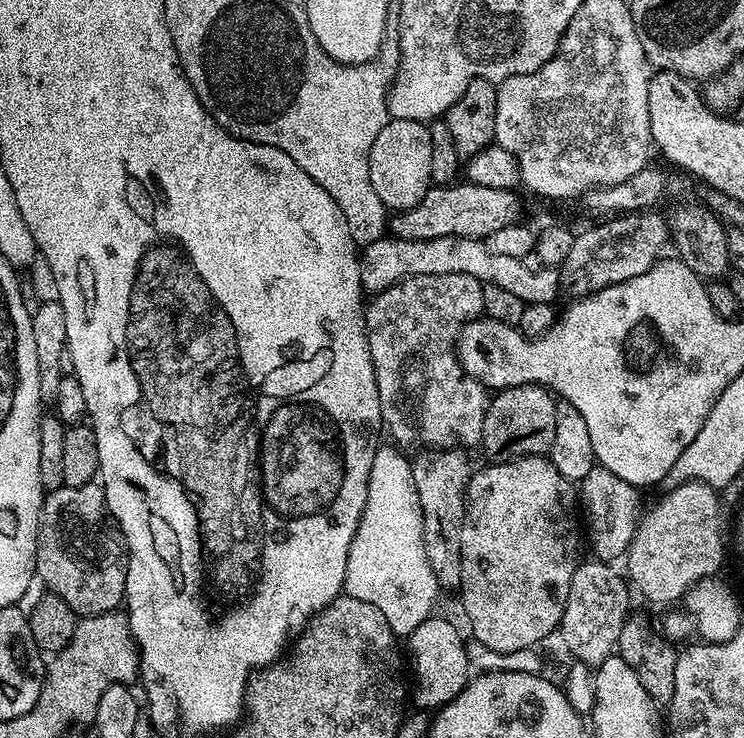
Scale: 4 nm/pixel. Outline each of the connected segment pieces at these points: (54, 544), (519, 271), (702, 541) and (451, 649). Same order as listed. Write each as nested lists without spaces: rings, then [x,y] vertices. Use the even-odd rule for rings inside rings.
[[[93,482],[77,488],[56,488],[45,495],[44,505],[38,513],[36,530],[36,576],[44,579],[48,587],[45,589],[51,595],[62,597],[80,618],[114,612],[125,603],[127,573],[126,548],[119,531],[110,523],[104,503],[104,490],[99,483]]]
[[[389,235],[387,238],[381,238],[363,245],[360,257],[360,286],[365,293],[375,294],[383,292],[384,289],[393,287],[405,280],[407,276],[425,276],[426,274],[470,274],[470,278],[478,278],[480,283],[497,284],[510,294],[522,298],[524,305],[534,303],[546,303],[555,305],[556,295],[562,288],[562,276],[555,267],[540,266],[537,272],[528,265],[527,259],[519,260],[512,256],[503,254],[493,254],[483,240],[474,238],[462,238],[461,236],[447,236],[446,238],[430,238],[429,240],[399,240],[397,236]]]
[[[687,480],[682,486],[671,489],[667,493],[668,497],[649,514],[646,515],[639,521],[636,525],[636,532],[633,534],[632,542],[628,547],[626,553],[626,561],[628,560],[628,572],[627,575],[630,577],[632,575],[631,583],[634,585],[636,583],[636,588],[645,596],[648,600],[653,600],[656,604],[672,604],[675,600],[683,601],[688,595],[688,589],[692,587],[693,584],[699,583],[700,580],[707,580],[709,578],[715,577],[716,572],[724,564],[724,528],[720,525],[720,495],[721,493],[717,489],[712,488],[711,485],[705,484],[703,480]]]
[[[433,614],[407,637],[406,648],[412,651],[410,672],[416,675],[416,704],[420,710],[439,710],[449,704],[468,685],[470,661],[468,644],[460,637],[460,632],[439,614]],[[433,708],[433,709],[432,709]]]

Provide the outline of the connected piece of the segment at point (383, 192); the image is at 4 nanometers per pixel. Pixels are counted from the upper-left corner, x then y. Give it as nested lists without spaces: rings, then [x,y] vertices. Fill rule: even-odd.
[[[389,119],[370,150],[370,182],[374,192],[389,211],[412,209],[424,200],[431,187],[431,129],[412,119]]]

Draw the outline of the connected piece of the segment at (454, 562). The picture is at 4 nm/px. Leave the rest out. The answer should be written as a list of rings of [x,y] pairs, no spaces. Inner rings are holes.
[[[432,450],[427,454],[420,454],[417,460],[411,461],[412,477],[414,478],[414,486],[418,486],[418,502],[422,506],[422,522],[424,523],[424,545],[426,546],[426,558],[430,562],[430,570],[434,570],[434,578],[440,583],[441,589],[452,590],[459,589],[462,582],[462,526],[464,525],[464,505],[468,494],[468,484],[472,481],[472,474],[474,471],[473,465],[468,465],[468,460],[463,451],[460,450]]]

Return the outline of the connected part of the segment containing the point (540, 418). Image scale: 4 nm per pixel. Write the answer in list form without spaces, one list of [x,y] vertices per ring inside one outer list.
[[[523,384],[499,389],[489,399],[484,419],[482,449],[492,462],[519,460],[521,456],[543,456],[554,446],[554,426],[558,400],[547,388]]]

